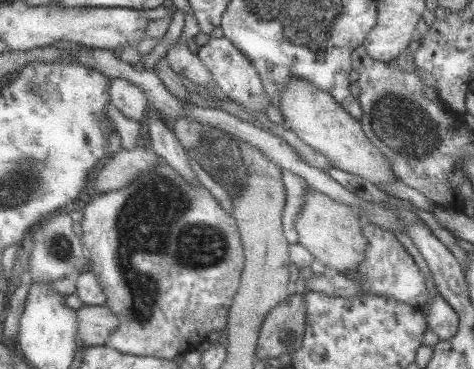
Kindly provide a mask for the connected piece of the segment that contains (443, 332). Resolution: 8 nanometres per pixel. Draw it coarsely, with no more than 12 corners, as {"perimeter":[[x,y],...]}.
{"perimeter":[[435,293],[427,328],[439,340],[458,329],[458,315]]}

